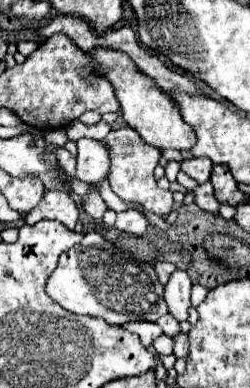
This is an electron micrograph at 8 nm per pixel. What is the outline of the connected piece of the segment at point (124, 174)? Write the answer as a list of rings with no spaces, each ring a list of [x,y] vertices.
[[[132,135],[132,161],[112,161],[112,169],[108,171],[108,181],[110,181],[112,191],[120,199],[124,199],[128,203],[140,203],[148,211],[164,217],[172,211],[174,201],[172,201],[170,191],[164,191],[156,185],[154,169],[158,165],[158,159],[160,159],[160,149],[148,145],[140,135]]]

